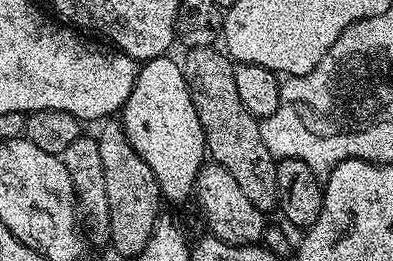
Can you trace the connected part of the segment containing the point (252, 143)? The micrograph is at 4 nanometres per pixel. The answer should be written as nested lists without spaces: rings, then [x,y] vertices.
[[[217,47],[189,49],[186,54],[180,66],[199,115],[199,123],[205,132],[208,156],[238,181],[247,203],[259,207],[263,214],[272,214],[271,211],[277,209],[275,171],[278,158],[273,157],[271,151],[267,151],[267,143],[263,143],[261,121],[253,117],[251,111],[243,107],[243,99],[239,99],[233,74],[234,62]]]

